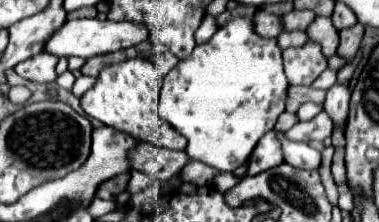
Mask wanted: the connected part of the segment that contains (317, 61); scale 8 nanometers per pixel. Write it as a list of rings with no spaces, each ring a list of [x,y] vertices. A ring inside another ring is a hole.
[[[307,42],[301,48],[283,50],[283,62],[289,84],[307,86],[327,68],[327,58],[321,54],[319,44],[315,42]]]

